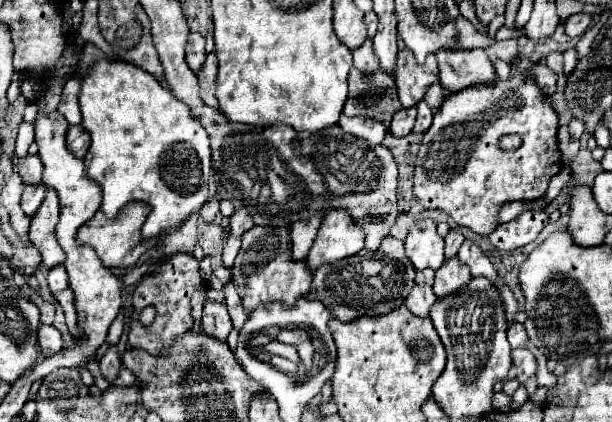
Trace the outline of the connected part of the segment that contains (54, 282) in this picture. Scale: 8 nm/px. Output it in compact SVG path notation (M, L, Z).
M63 266L51 268L51 270L49 270L49 276L47 276L47 284L49 284L49 288L51 288L53 294L55 294L55 292L61 292L61 290L65 290L65 288L69 288L65 268L63 268Z

